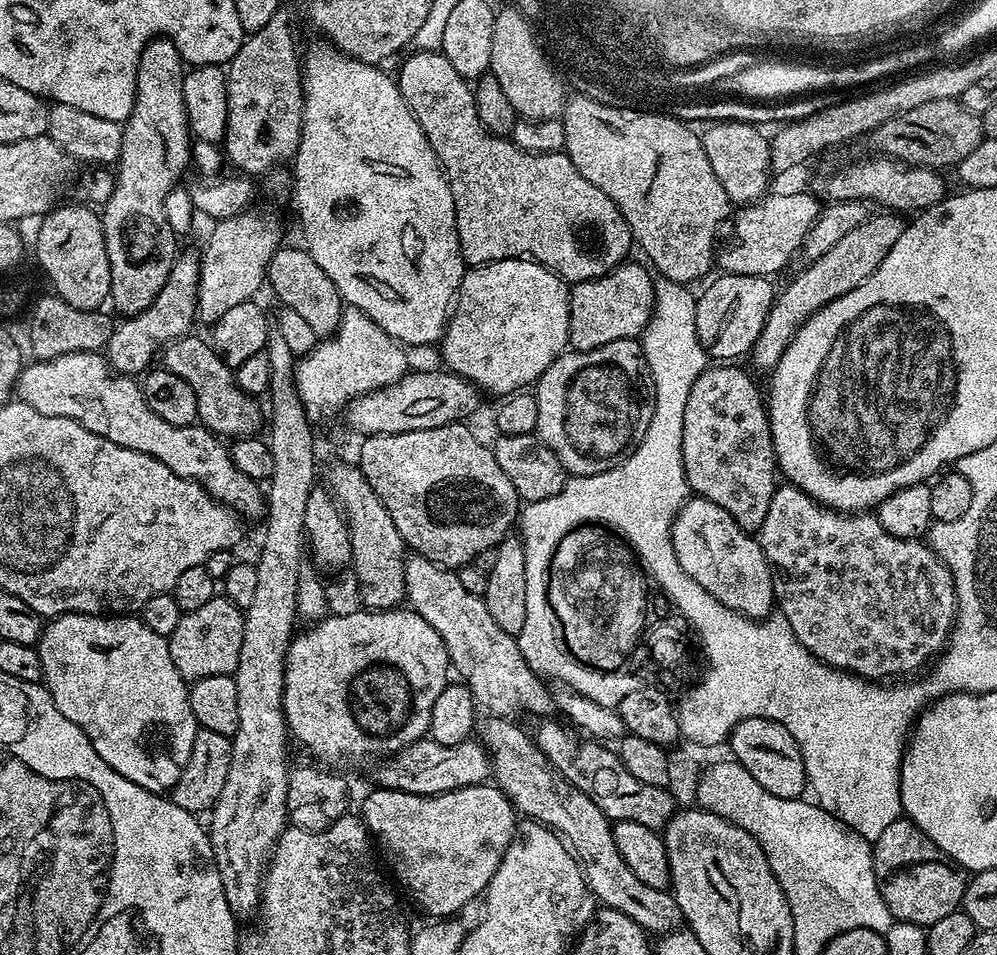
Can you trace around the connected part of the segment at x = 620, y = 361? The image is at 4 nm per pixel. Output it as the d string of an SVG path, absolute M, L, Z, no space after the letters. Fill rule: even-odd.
M639 339L606 342L598 350L574 352L566 350L540 375L534 385L538 402L538 426L535 435L562 462L564 471L572 476L593 476L622 463L646 438L650 418L656 405L656 391L652 385L650 366L644 357L644 345Z

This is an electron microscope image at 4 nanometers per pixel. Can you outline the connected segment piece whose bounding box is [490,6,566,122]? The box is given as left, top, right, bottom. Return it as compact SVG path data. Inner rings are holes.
M505 6L494 18L494 43L490 45L490 75L498 78L510 106L514 106L517 117L539 122L563 117L566 99L560 93L560 85L548 73L544 59L540 59L529 39L526 19L519 9Z

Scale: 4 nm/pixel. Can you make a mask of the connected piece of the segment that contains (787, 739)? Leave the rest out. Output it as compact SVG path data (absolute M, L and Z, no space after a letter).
M762 717L741 720L730 733L732 752L737 764L741 764L754 779L770 794L793 798L805 791L804 760L800 756L800 746L787 730L776 721Z

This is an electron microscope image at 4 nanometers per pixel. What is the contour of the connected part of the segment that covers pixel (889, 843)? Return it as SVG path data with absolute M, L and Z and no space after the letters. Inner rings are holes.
M892 828L882 830L879 840L875 841L874 848L872 861L879 877L880 893L890 914L896 920L927 926L938 922L938 918L946 918L946 914L957 911L961 907L966 876L963 871L953 867L947 859L920 860L917 864L910 865L905 872L896 872L904 860L904 852L900 849L900 836ZM891 871L896 873L892 876Z

